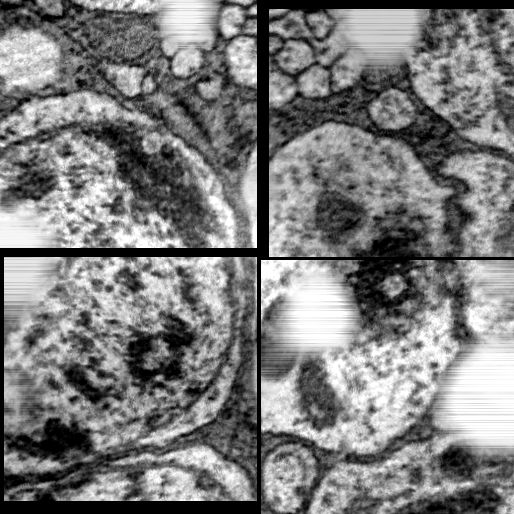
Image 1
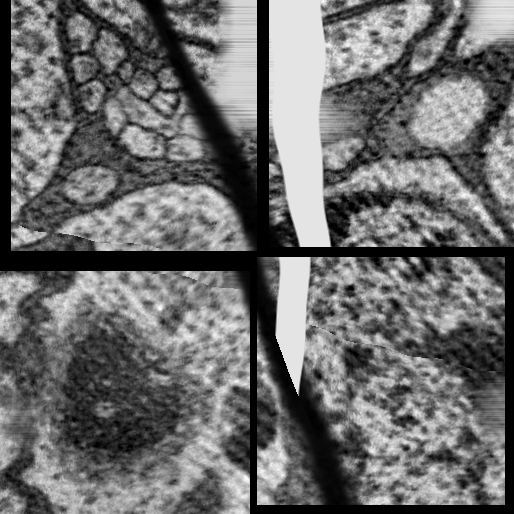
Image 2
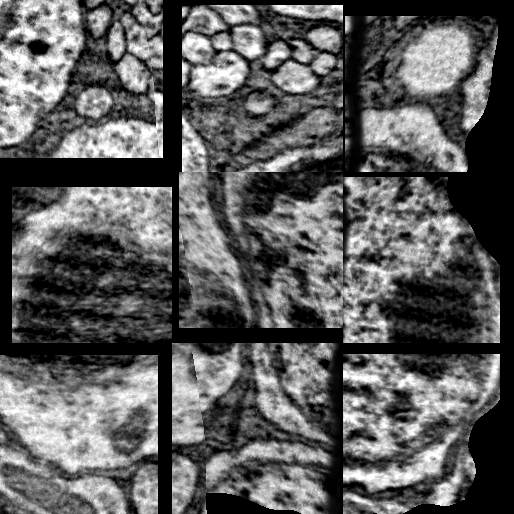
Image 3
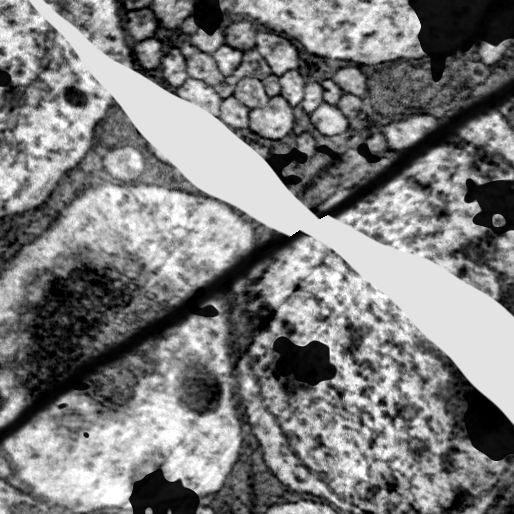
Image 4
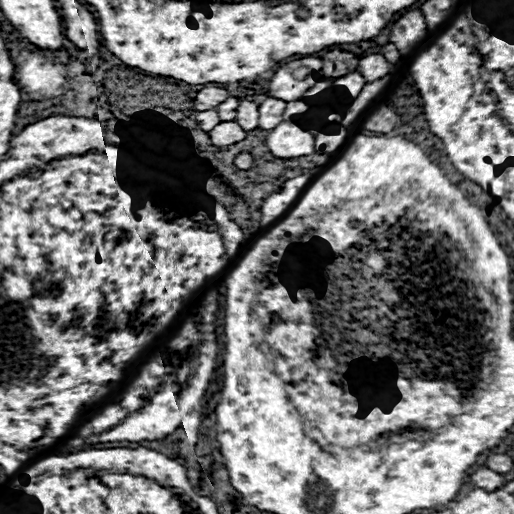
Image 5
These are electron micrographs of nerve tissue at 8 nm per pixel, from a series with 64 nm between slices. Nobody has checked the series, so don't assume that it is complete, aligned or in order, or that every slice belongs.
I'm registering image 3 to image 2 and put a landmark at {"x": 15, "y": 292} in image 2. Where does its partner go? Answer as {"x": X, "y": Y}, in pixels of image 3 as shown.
{"x": 22, "y": 204}

